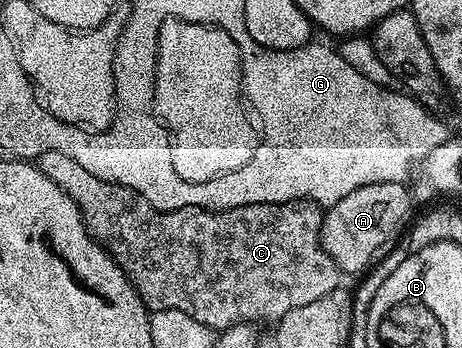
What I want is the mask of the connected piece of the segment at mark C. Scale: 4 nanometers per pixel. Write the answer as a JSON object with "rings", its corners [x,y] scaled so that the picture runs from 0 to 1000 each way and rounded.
{"rings":[[[100,437],[82,457],[82,474],[93,500],[108,506],[108,517],[117,517],[117,529],[126,529],[126,540],[134,540],[134,552],[143,552],[152,563],[152,575],[160,575],[160,586],[169,586],[169,598],[177,609],[182,652],[232,718],[234,733],[264,770],[264,782],[273,782],[273,793],[290,816],[299,851],[323,894],[385,888],[403,897],[403,908],[420,908],[420,920],[446,931],[461,954],[478,954],[498,945],[502,934],[595,928],[610,908],[619,908],[619,897],[636,897],[636,885],[654,885],[660,874],[673,874],[677,862],[690,862],[693,853],[706,851],[706,839],[723,839],[738,819],[736,776],[723,759],[723,747],[714,747],[710,727],[693,707],[693,658],[701,629],[701,603],[686,580],[673,575],[597,578],[593,586],[532,586],[524,598],[498,598],[496,603],[439,603],[426,592],[405,592],[392,603],[338,603],[299,552],[290,552],[264,529],[212,517],[212,506],[186,494],[186,483],[177,483],[177,471],[169,471],[165,460],[152,460],[152,448],[143,448],[134,437]]]}

